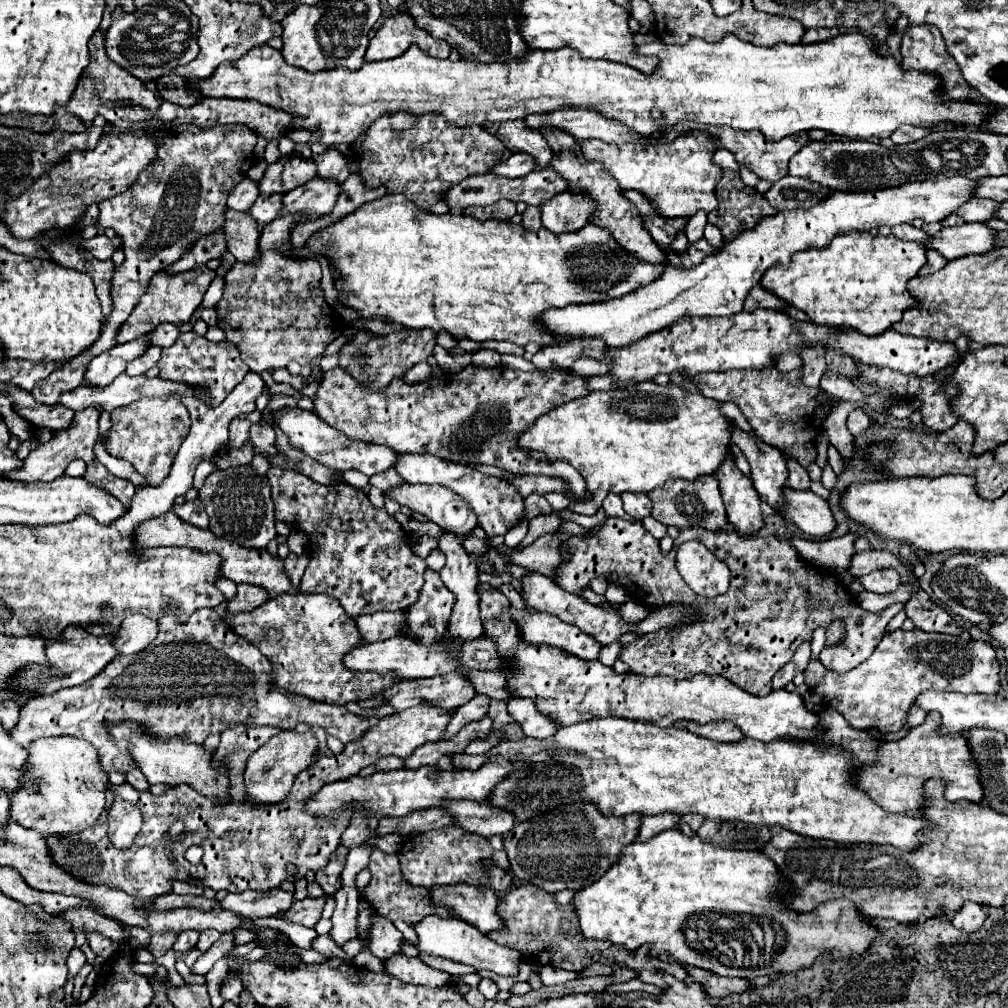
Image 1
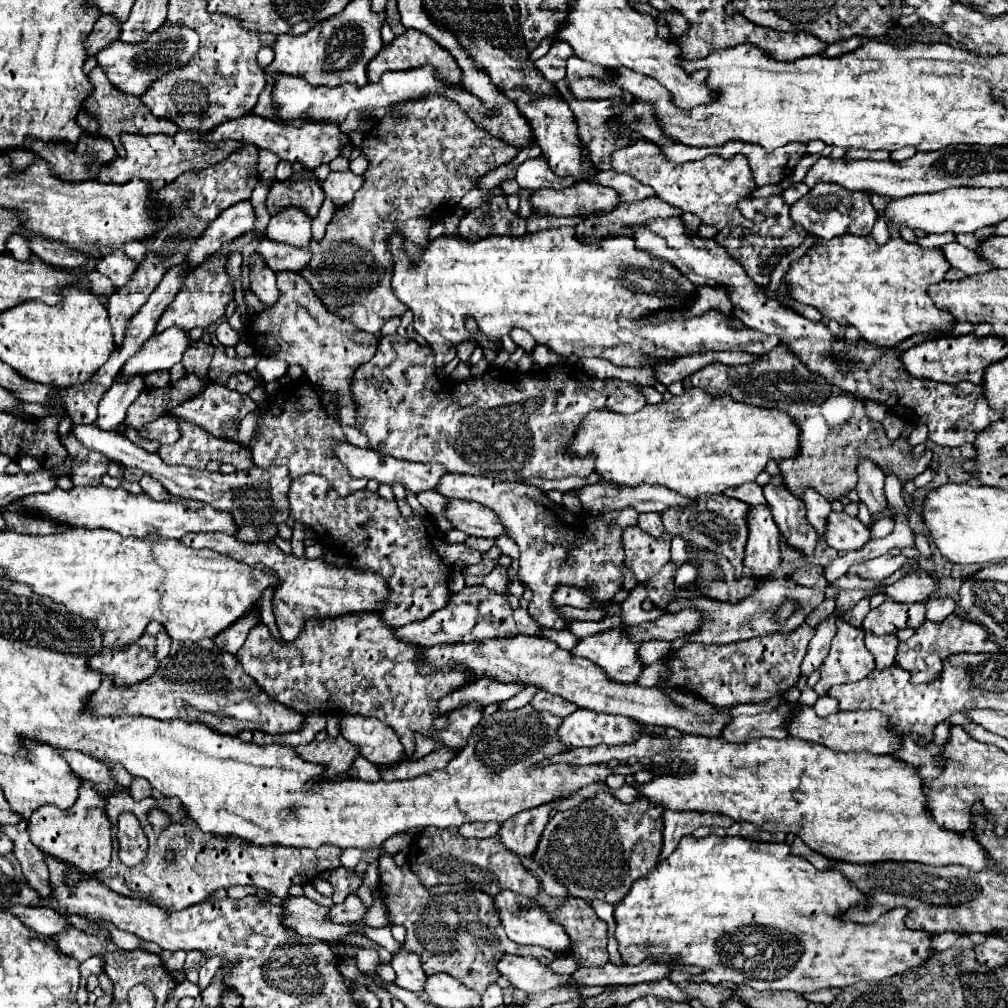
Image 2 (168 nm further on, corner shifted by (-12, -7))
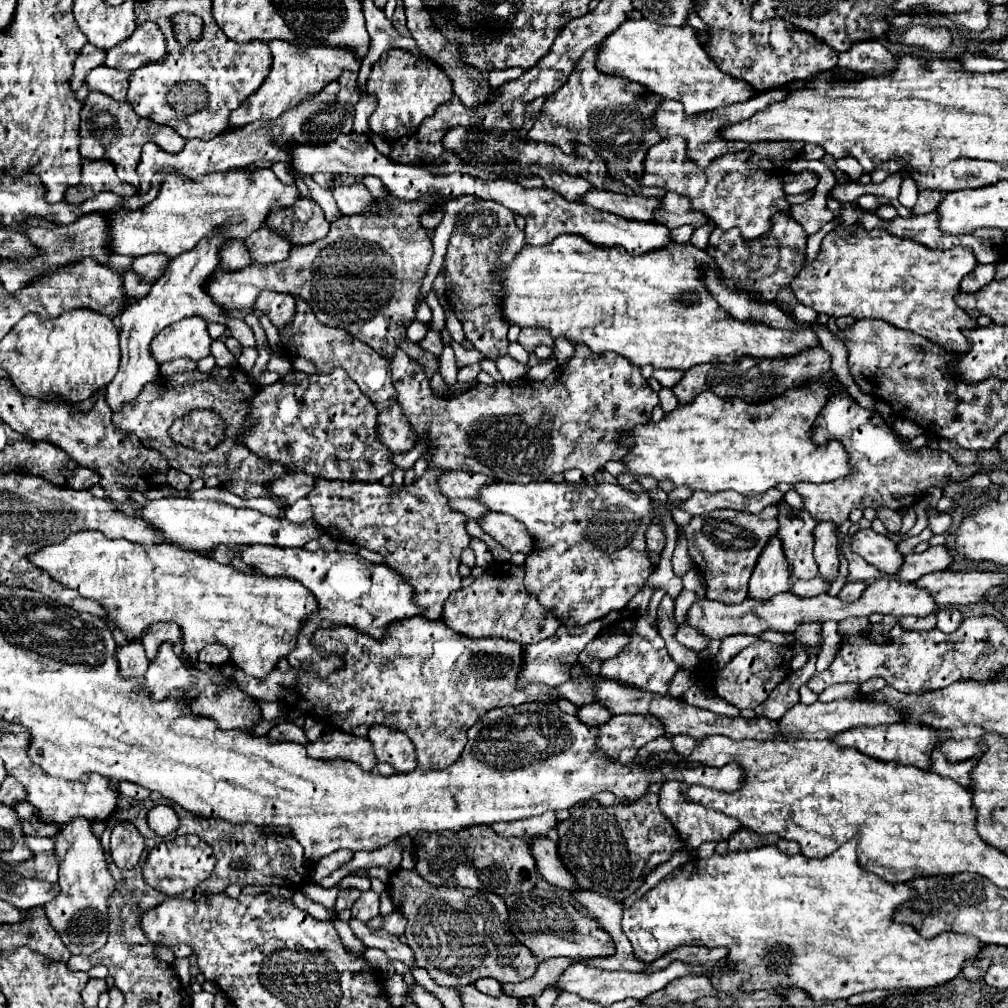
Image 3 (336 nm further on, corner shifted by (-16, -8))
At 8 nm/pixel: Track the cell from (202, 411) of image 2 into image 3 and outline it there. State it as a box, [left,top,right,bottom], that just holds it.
[240,368,394,482]

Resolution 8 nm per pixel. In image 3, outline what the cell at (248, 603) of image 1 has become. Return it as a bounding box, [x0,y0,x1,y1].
[198,644,228,666]

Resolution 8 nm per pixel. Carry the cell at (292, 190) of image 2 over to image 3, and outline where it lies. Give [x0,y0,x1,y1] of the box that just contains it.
[266,198,330,246]

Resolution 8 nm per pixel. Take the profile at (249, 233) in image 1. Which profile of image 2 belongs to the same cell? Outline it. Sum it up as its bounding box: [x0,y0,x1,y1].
[250,251,278,305]

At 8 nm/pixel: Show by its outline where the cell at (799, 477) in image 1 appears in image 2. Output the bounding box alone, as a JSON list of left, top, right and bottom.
[802,491,830,533]

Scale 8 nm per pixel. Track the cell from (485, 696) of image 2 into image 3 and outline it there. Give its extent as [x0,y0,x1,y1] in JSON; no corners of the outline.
[518,618,608,688]

